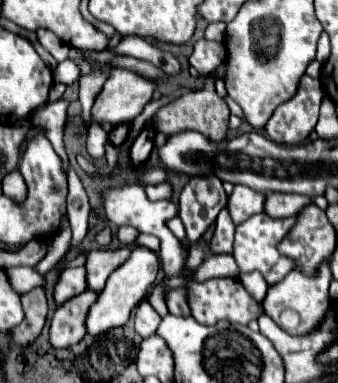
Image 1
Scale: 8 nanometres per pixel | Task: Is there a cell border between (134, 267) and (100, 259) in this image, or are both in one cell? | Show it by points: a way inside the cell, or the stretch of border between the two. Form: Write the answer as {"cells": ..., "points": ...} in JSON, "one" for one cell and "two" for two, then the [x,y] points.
{"cells":"two","points":[[99,292],[102,292],[104,290],[108,277],[116,269],[118,269],[120,265],[123,265],[130,258],[132,247]]}

